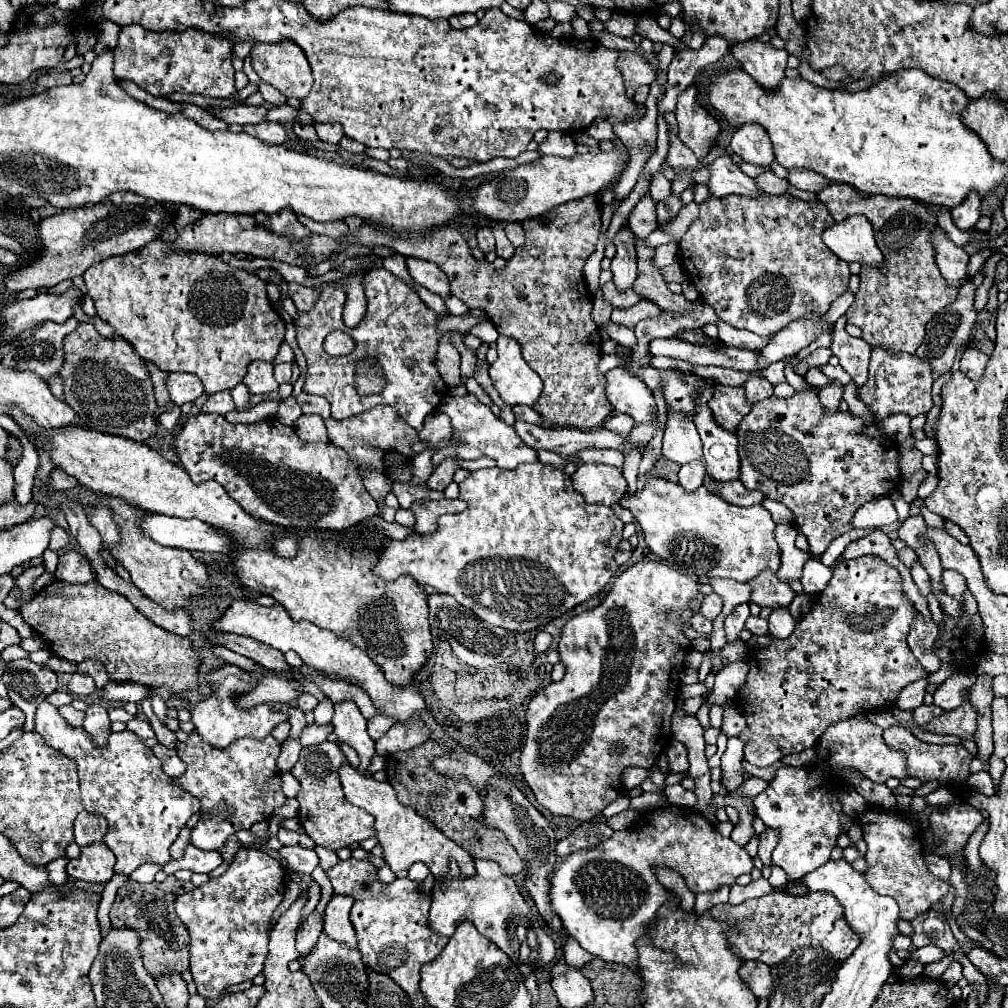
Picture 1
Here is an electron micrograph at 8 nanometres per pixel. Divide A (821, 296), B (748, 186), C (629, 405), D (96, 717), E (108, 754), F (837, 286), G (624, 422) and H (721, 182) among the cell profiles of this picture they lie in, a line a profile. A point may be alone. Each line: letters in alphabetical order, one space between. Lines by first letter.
A F
B H
C
D
E
G

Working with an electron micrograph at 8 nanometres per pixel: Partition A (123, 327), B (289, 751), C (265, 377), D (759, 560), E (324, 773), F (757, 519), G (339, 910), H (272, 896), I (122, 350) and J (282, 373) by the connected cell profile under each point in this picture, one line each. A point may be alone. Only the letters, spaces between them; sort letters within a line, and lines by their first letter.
A
B
C
D F
E
G
H
I
J

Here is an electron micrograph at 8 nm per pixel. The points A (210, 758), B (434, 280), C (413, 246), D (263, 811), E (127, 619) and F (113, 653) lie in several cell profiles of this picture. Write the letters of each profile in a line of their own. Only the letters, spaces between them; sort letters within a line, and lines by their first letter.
A D
B
C
E F

